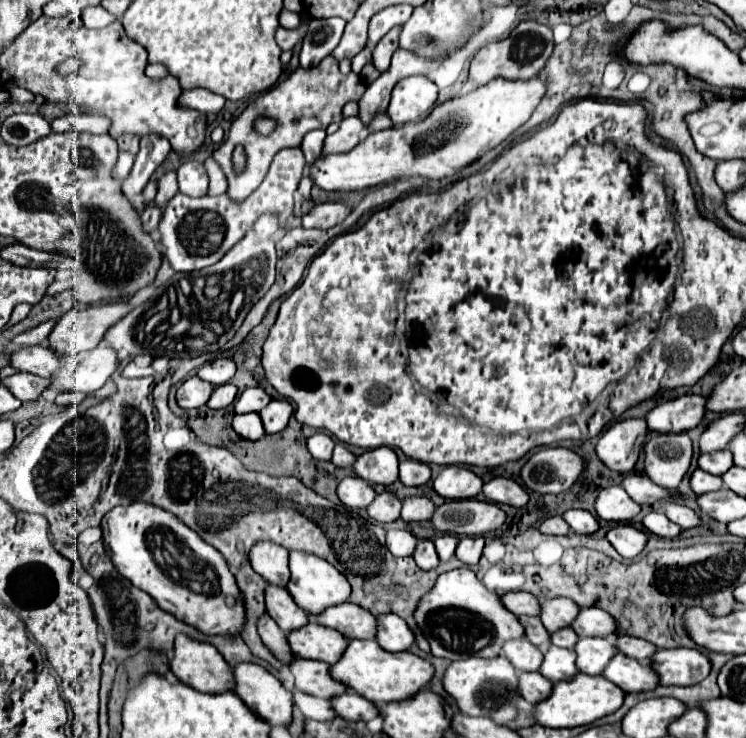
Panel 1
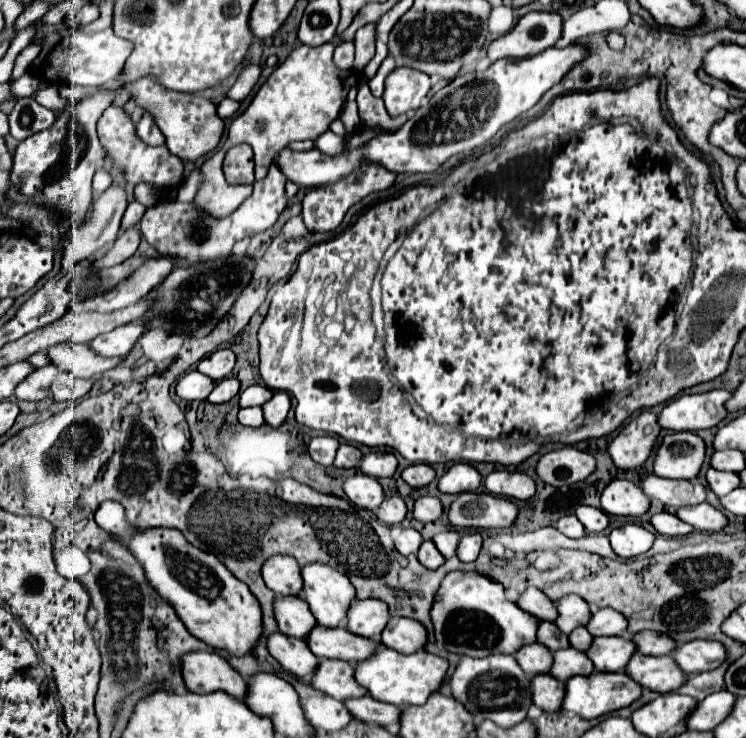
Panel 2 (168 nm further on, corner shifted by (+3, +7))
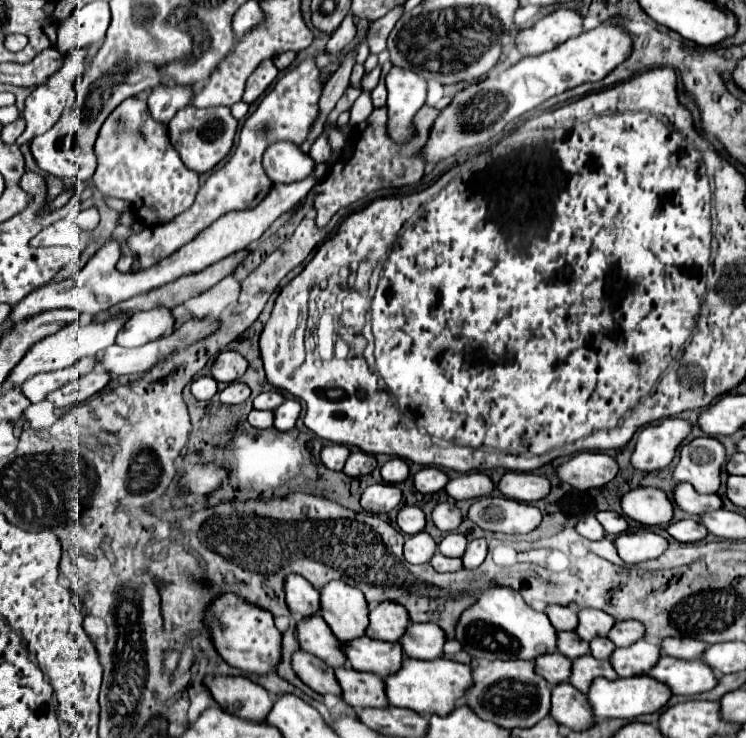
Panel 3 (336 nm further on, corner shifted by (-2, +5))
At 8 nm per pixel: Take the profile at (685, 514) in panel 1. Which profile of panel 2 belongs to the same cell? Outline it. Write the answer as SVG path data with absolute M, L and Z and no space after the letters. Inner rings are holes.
M702 502L696 506L682 506L676 510L676 516L700 532L720 530L728 524L728 518L720 510L712 508L708 502Z

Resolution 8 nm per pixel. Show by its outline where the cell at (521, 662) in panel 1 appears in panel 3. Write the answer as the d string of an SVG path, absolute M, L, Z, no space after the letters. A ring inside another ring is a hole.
M545 654L541 658L535 658L535 670L539 676L543 676L551 686L557 686L561 682L567 682L571 676L573 662L565 658L563 654Z

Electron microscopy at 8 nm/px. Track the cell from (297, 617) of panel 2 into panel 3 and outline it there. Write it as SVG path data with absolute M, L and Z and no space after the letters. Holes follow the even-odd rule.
M313 616L313 618L303 618L297 624L297 638L299 644L305 652L321 658L327 666L331 668L341 668L345 664L345 654L341 654L341 642L337 638L333 638L333 632L329 630L329 626L325 626L321 616Z

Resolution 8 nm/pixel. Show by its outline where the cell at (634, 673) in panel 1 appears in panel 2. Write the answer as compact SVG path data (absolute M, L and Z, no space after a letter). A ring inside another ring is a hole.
M634 652L624 672L642 688L650 688L662 694L672 692L686 682L684 672L672 664L670 656L644 656L640 652Z

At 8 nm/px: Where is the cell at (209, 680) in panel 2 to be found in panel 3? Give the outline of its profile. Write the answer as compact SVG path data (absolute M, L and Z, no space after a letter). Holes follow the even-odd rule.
M221 676L207 678L207 688L211 690L215 702L227 710L227 714L245 718L251 722L265 722L273 708L273 698L269 692L243 676Z

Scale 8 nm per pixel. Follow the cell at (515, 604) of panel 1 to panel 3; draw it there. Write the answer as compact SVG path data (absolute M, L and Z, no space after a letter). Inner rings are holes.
M549 606L547 608L547 616L553 624L553 628L557 632L563 632L563 630L575 630L579 626L579 618L577 618L577 612L567 608L567 606Z

